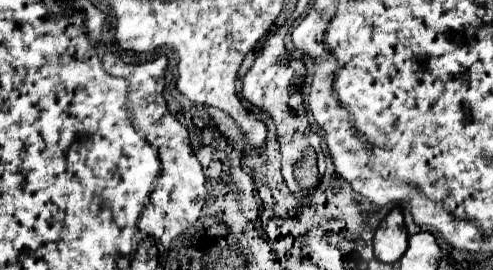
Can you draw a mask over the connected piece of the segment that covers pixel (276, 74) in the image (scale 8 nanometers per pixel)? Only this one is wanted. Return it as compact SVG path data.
M283 26L281 32L273 34L263 50L259 52L259 56L255 58L255 64L251 66L251 70L245 74L243 78L243 98L249 100L255 108L259 108L261 112L265 112L277 128L277 140L280 144L281 152L281 173L285 183L292 193L307 196L315 186L299 186L299 180L295 178L295 166L297 162L307 154L307 150L313 150L317 154L317 166L319 169L319 177L322 178L326 170L326 158L320 147L321 138L316 132L311 130L311 124L305 116L305 108L303 108L303 96L301 92L289 92L289 86L297 84L303 78L303 62L295 60L287 54L285 44L283 44L283 36L287 34L289 26Z

